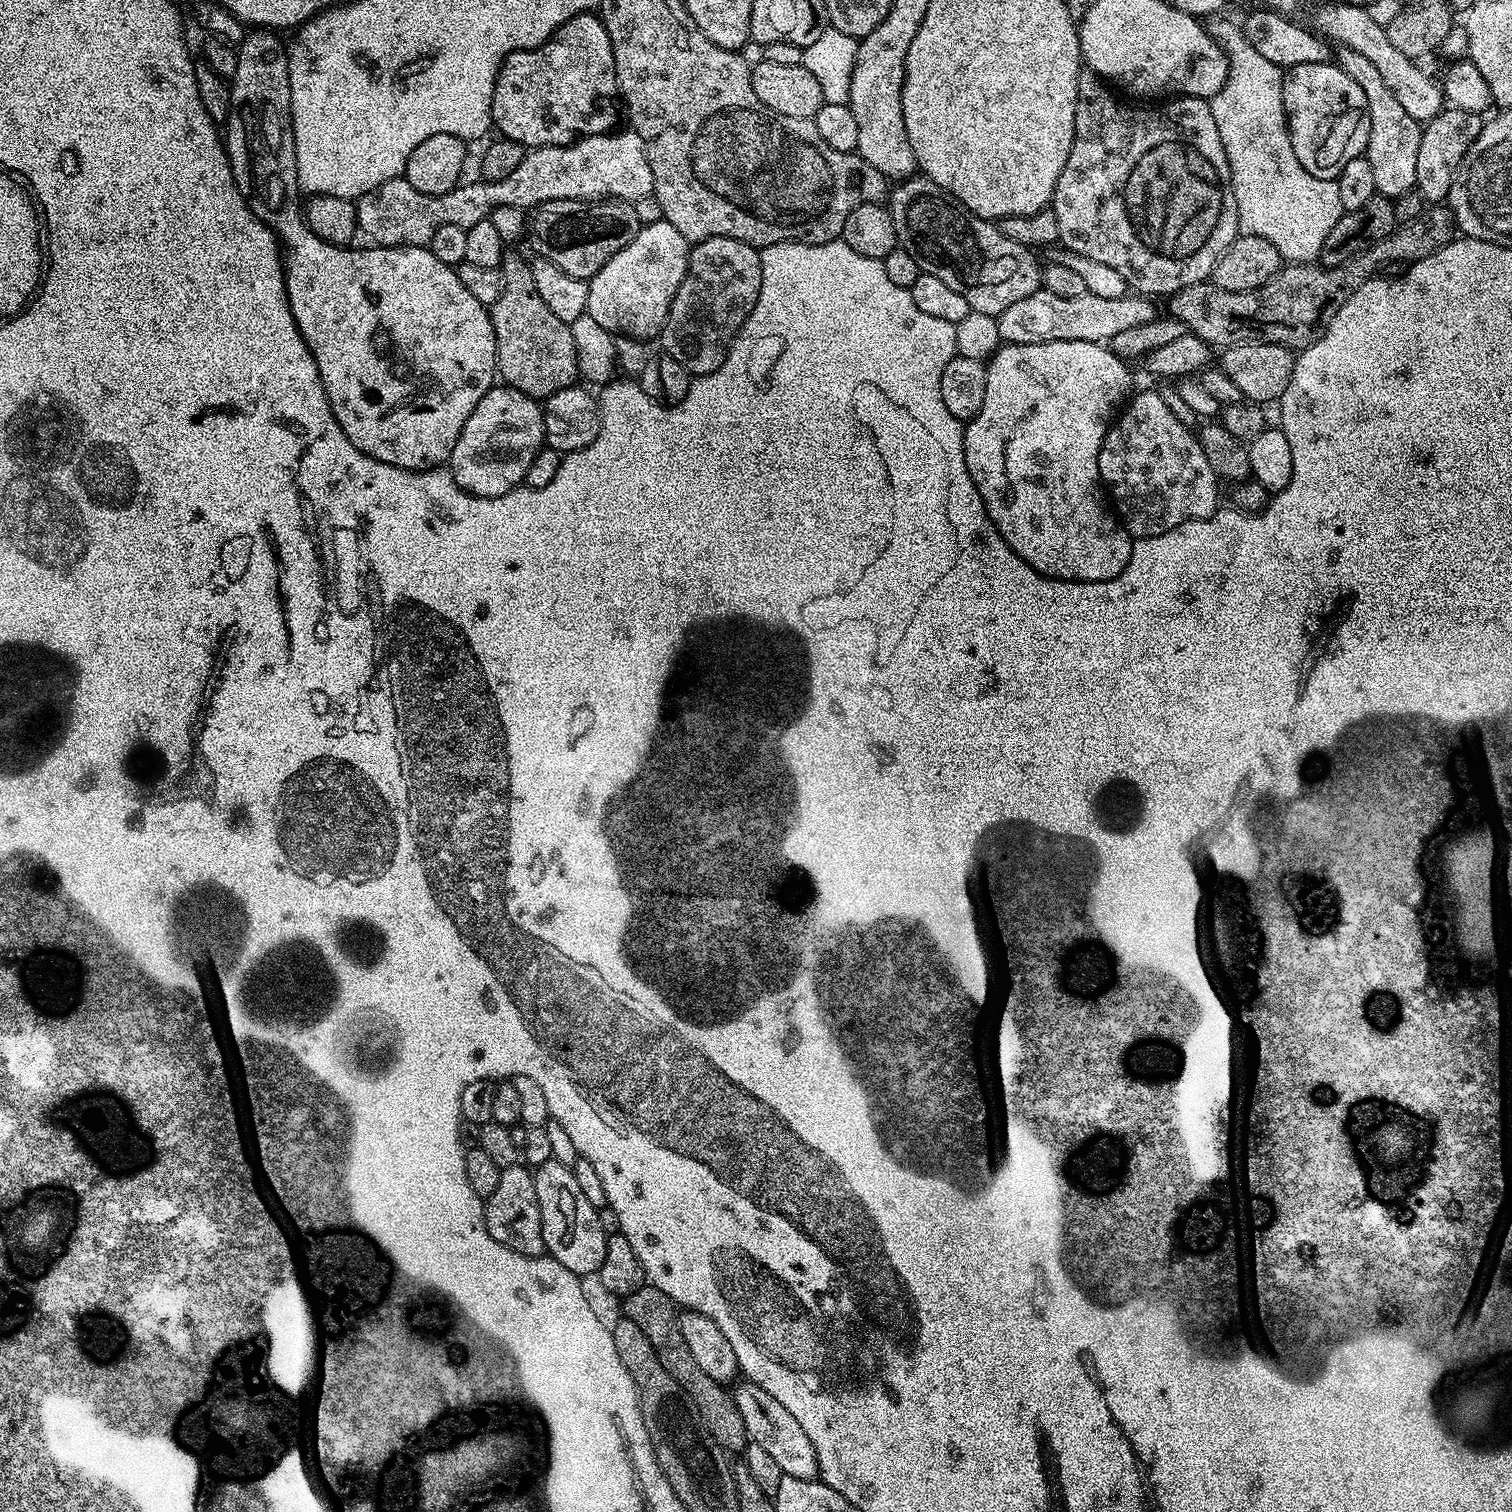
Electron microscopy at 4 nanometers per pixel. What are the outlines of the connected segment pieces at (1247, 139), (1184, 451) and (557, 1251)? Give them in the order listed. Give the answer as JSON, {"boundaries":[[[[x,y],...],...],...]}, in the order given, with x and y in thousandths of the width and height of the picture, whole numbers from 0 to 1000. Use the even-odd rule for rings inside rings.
{"boundaries":[[[[802,13],[798,17],[798,19],[800,22],[804,26],[807,31],[809,32],[810,35],[812,37],[812,51],[808,57],[808,60],[806,60],[806,62],[801,64],[800,68],[802,69],[802,75],[803,75],[803,81],[806,83],[806,89],[808,91],[808,97],[811,99],[811,104],[813,107],[813,118],[816,123],[816,131],[819,134],[819,149],[820,150],[820,153],[824,156],[837,157],[837,160],[842,161],[847,166],[847,170],[850,173],[856,175],[864,175],[870,173],[872,170],[874,163],[880,155],[880,152],[882,152],[882,149],[890,141],[888,136],[888,131],[885,131],[885,123],[883,119],[869,118],[869,115],[864,114],[856,102],[856,97],[853,94],[853,89],[852,88],[852,79],[849,77],[848,57],[849,56],[850,46],[845,44],[843,41],[839,41],[835,36],[832,36],[832,33],[829,33],[829,30],[827,30],[827,28],[823,25],[823,19],[819,15],[814,16],[812,13],[807,13]]],[[[753,259],[745,265],[745,269],[739,274],[726,300],[726,311],[729,322],[737,334],[737,341],[749,356],[765,354],[776,351],[776,348],[780,347],[788,344],[797,344],[806,338],[806,334],[808,333],[808,321],[803,311],[800,311],[800,306],[798,306],[798,300],[795,300],[795,295],[791,291],[791,286],[786,284],[775,273],[774,269],[766,260]]],[[[364,767],[358,772],[354,773],[354,781],[353,787],[356,790],[356,798],[358,800],[358,819],[362,830],[368,833],[374,840],[377,840],[380,844],[388,845],[389,843],[396,842],[398,835],[401,832],[401,821],[402,817],[396,808],[396,800],[390,798],[390,794],[385,790],[382,784],[382,779],[380,779],[378,772]]]]}

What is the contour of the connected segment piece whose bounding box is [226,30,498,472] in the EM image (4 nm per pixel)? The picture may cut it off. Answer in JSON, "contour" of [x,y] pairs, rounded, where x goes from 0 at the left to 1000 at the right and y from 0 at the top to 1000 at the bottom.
{"contour":[[[167,20],[162,23],[159,30],[156,38],[157,38],[157,46],[155,46],[155,49],[152,51],[152,73],[151,73],[151,81],[149,83],[149,100],[151,106],[153,108],[153,114],[155,115],[155,120],[157,123],[157,126],[160,128],[160,131],[164,135],[164,138],[168,141],[173,147],[181,154],[185,160],[187,165],[187,171],[188,173],[188,186],[189,187],[189,194],[192,200],[192,205],[194,208],[194,213],[197,216],[197,218],[200,221],[200,224],[202,226],[202,229],[205,231],[205,234],[208,237],[208,239],[210,242],[210,247],[214,253],[216,258],[216,263],[220,269],[220,273],[222,278],[226,282],[226,284],[229,287],[229,290],[231,290],[231,292],[234,292],[234,295],[237,295],[237,298],[239,298],[239,300],[242,300],[245,303],[250,303],[250,306],[255,306],[260,307],[264,310],[268,310],[272,312],[281,312],[282,310],[288,310],[294,308],[299,304],[299,298],[300,298],[300,292],[303,292],[303,287],[306,287],[306,282],[308,282],[308,276],[311,276],[311,274],[313,274],[313,269],[316,269],[316,266],[319,266],[319,263],[327,255],[329,251],[328,245],[328,222],[327,221],[327,216],[325,215],[325,206],[319,201],[316,200],[316,197],[313,197],[313,194],[311,194],[311,192],[308,192],[308,189],[306,189],[306,184],[303,184],[302,177],[298,175],[296,175],[294,177],[235,177],[235,163],[226,163],[219,161],[213,157],[210,157],[210,155],[208,155],[204,151],[204,146],[201,145],[199,136],[193,133],[193,127],[190,124],[194,124],[197,118],[197,110],[196,109],[196,95],[194,94],[194,89],[193,88],[193,71],[192,70],[192,49],[190,48],[190,35],[189,34],[188,27],[185,27],[182,21],[180,20]]]}

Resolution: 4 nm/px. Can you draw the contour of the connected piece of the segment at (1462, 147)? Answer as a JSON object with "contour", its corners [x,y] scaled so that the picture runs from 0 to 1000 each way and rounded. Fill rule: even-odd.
{"contour":[[[956,71],[948,79],[941,83],[939,88],[939,99],[938,99],[938,118],[937,124],[942,133],[955,134],[959,128],[959,120],[962,120],[962,115],[967,107],[967,104],[972,99],[972,97],[978,91],[980,84],[980,77],[978,74],[964,73]]]}

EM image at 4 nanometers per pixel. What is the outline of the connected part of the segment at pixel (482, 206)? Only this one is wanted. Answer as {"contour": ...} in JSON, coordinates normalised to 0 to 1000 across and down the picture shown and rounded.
{"contour":[[[405,86],[399,90],[387,90],[380,95],[373,95],[366,98],[353,98],[347,100],[345,107],[332,120],[313,118],[313,122],[305,120],[295,128],[279,128],[279,126],[274,126],[271,120],[263,118],[258,120],[253,120],[247,126],[235,133],[235,150],[239,154],[244,156],[247,162],[255,163],[276,163],[285,162],[287,152],[290,149],[303,149],[309,152],[316,147],[323,145],[325,140],[331,136],[340,136],[346,139],[354,138],[354,136],[364,132],[414,132],[420,134],[422,131],[431,129],[431,113],[427,104],[427,99],[425,97],[425,91],[417,86]]]}

